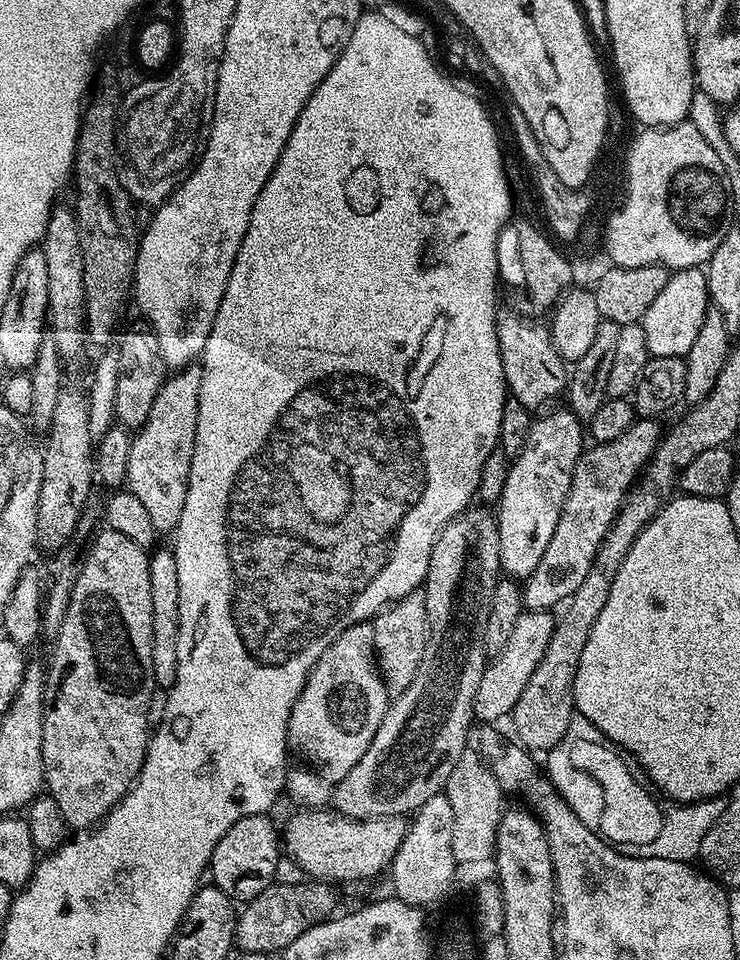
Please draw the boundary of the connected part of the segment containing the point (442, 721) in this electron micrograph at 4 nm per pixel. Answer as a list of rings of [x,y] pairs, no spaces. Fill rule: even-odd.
[[[476,507],[465,508],[436,537],[430,554],[428,577],[422,585],[428,615],[428,641],[421,665],[405,692],[389,703],[378,726],[378,734],[374,734],[366,754],[358,758],[358,766],[354,766],[346,778],[335,781],[330,804],[342,816],[349,816],[352,820],[369,820],[379,816],[415,813],[427,800],[445,791],[450,772],[469,747],[474,725],[472,699],[474,694],[478,694],[478,682],[482,682],[486,667],[486,618],[490,614],[494,586],[502,578],[500,539],[495,515],[487,507]]]

